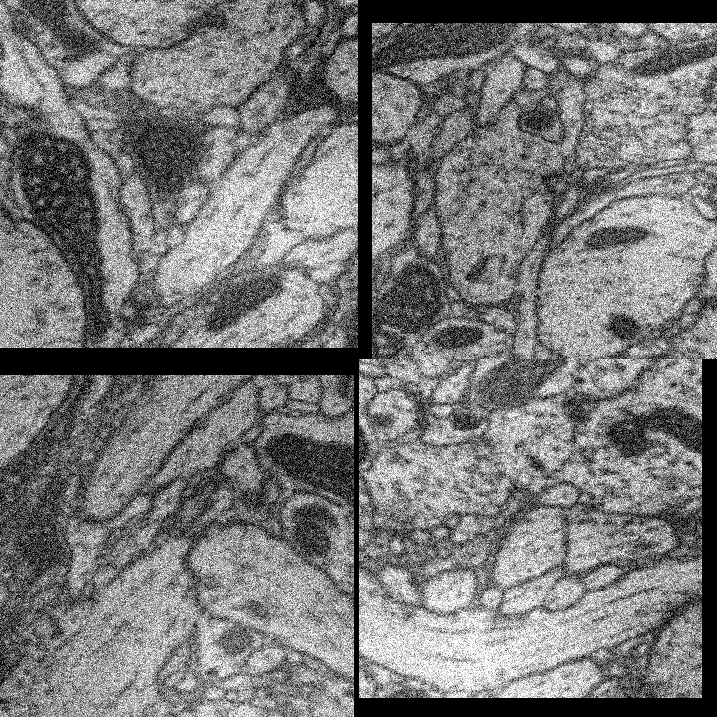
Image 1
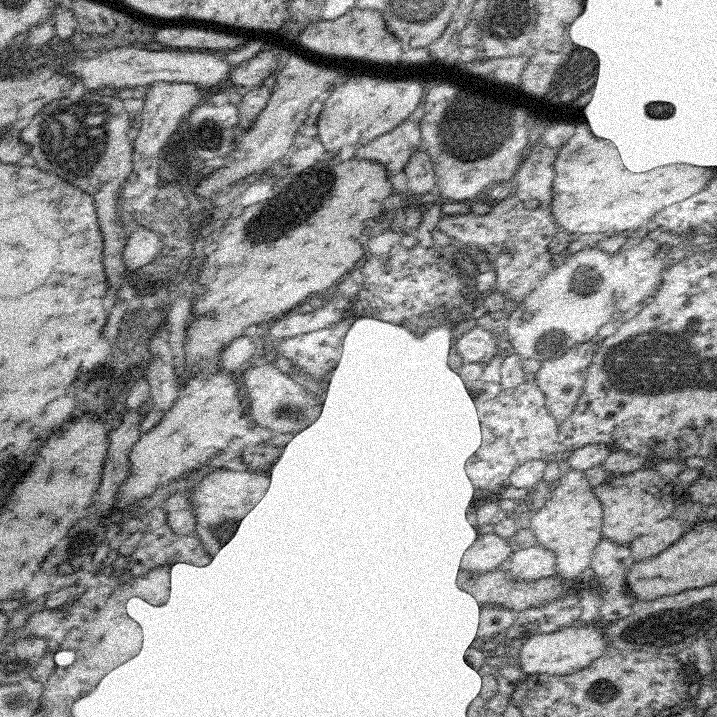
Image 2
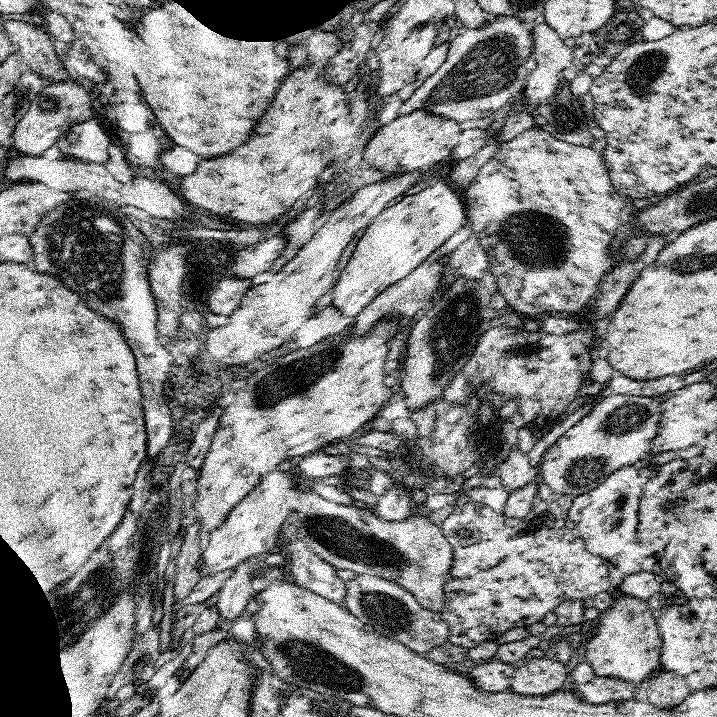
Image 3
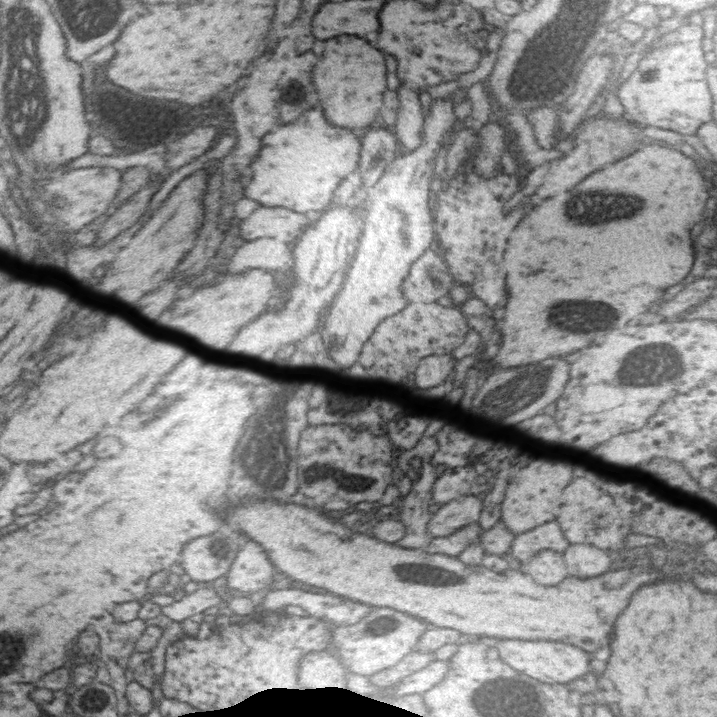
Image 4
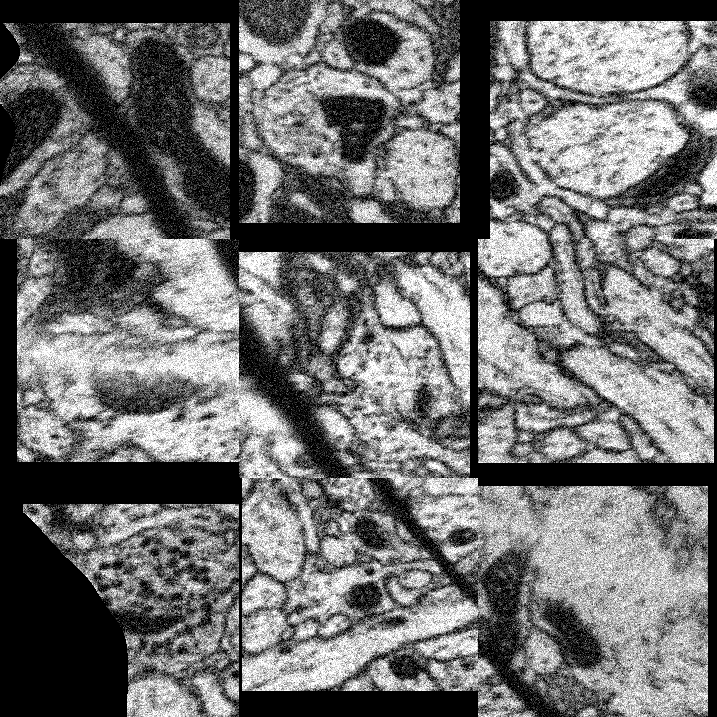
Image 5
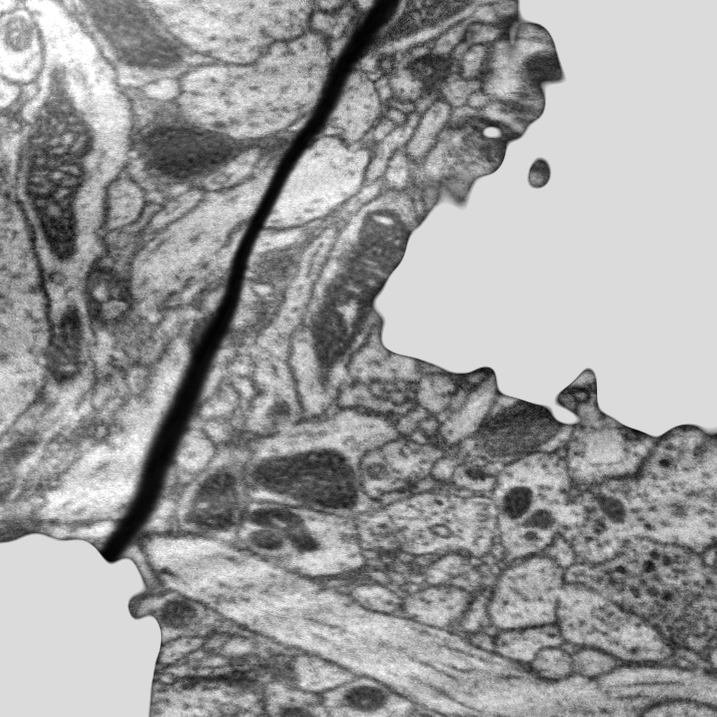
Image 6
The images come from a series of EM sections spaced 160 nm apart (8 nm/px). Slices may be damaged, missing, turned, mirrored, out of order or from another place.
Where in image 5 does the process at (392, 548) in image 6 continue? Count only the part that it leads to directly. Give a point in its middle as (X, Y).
(346, 484)

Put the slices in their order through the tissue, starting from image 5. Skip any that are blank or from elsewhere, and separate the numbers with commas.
5, 4, 6, 1, 3, 2

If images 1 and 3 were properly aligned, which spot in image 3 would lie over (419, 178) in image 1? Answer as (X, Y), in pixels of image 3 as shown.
(452, 192)

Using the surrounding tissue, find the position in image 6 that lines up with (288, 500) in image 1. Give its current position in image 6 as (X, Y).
(240, 510)

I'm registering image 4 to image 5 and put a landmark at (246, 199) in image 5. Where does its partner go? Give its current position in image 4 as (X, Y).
(510, 127)

